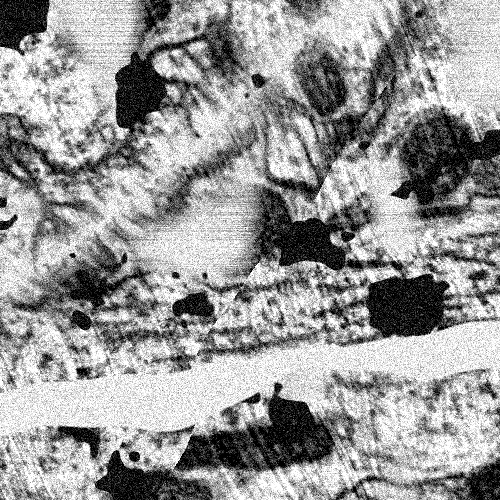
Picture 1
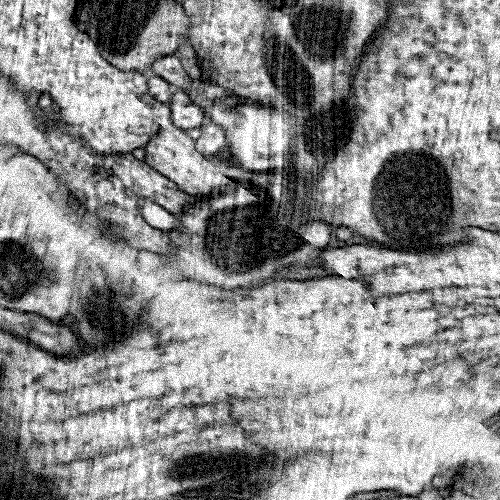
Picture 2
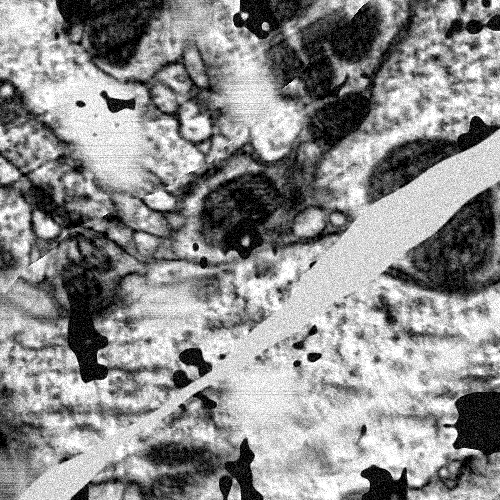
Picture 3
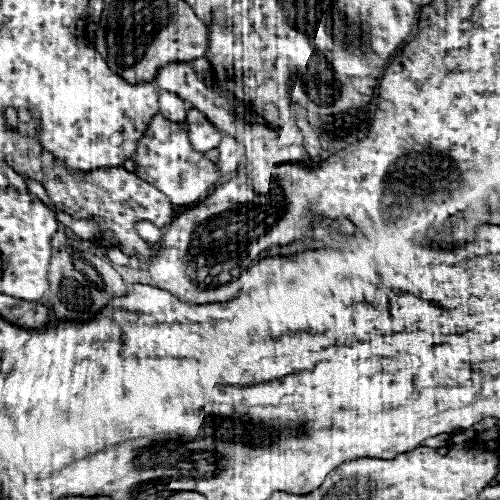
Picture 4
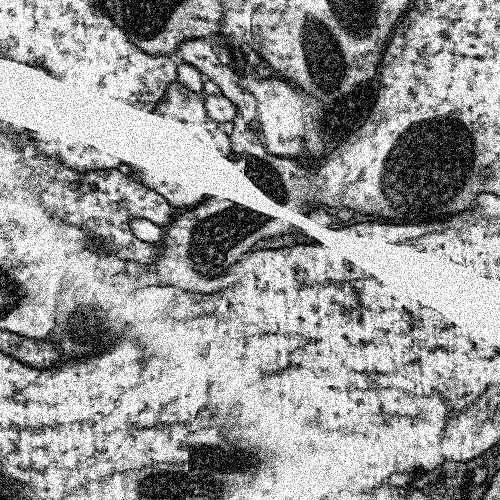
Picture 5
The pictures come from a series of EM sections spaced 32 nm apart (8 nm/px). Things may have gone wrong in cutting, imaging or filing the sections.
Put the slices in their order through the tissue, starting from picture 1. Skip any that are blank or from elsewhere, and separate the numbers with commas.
1, 4, 5, 2, 3

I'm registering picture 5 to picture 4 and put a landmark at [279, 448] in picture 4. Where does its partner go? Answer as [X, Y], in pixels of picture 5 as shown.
[270, 472]

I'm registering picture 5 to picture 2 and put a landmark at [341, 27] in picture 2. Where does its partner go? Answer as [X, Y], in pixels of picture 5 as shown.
[376, 8]

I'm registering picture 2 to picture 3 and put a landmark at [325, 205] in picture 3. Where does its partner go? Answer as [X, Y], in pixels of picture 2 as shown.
[332, 220]

